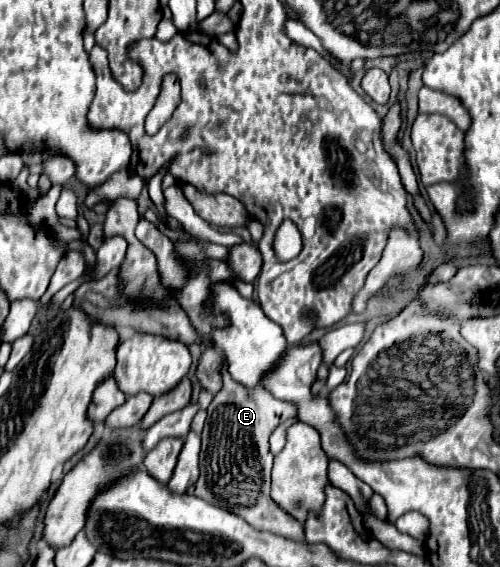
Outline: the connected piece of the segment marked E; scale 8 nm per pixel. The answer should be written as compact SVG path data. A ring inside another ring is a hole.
M223 368L223 388L219 394L215 394L207 410L201 436L201 442L211 444L211 448L203 448L199 480L187 490L187 494L199 496L209 504L235 512L257 530L267 530L291 540L303 540L303 526L269 498L273 466L269 436L281 422L293 416L297 416L293 404L275 400L271 392L261 386L255 390L243 388L231 380L227 368Z

